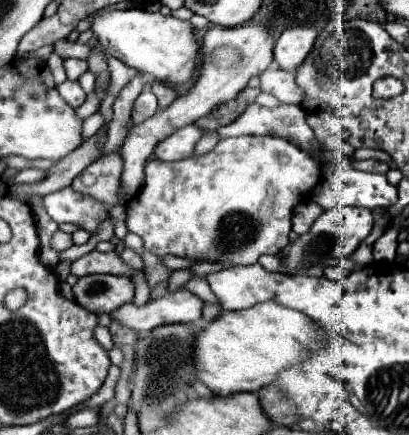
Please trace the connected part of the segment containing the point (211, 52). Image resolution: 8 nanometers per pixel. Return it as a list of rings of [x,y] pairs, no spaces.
[[[243,24],[237,28],[219,28],[213,26],[203,40],[203,70],[195,86],[185,94],[179,96],[169,108],[157,112],[153,118],[131,126],[125,146],[121,148],[123,154],[123,174],[121,174],[121,188],[125,194],[135,196],[143,188],[143,168],[147,158],[153,154],[153,148],[157,142],[167,138],[171,132],[179,130],[185,124],[193,124],[203,114],[211,112],[219,102],[227,102],[229,98],[235,98],[239,90],[243,90],[251,76],[261,74],[267,70],[267,66],[273,60],[273,38],[265,26],[259,24]]]

